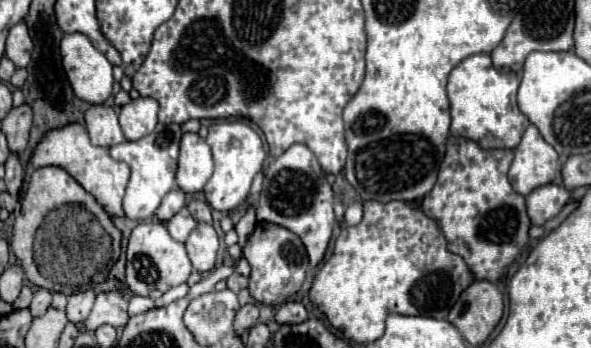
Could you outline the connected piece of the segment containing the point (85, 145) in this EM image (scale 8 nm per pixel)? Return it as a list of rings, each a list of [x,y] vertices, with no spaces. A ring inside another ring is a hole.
[[[81,123],[65,125],[63,129],[51,129],[51,133],[45,133],[45,137],[33,149],[29,165],[33,169],[45,165],[55,165],[65,169],[85,191],[89,191],[105,207],[109,215],[123,215],[121,201],[125,195],[125,187],[129,183],[129,167],[121,161],[111,159],[107,147],[93,147]]]

